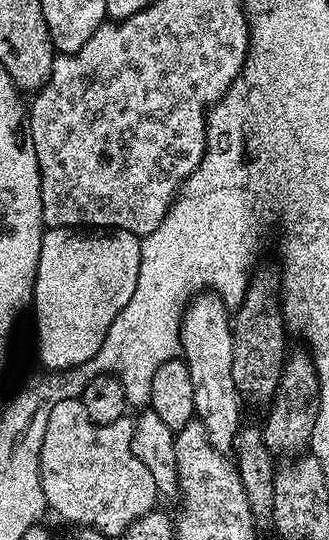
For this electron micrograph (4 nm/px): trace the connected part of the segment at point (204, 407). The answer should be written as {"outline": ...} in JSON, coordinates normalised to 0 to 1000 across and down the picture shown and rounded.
{"outline":[[[626,541],[602,544],[550,583],[550,656],[581,689],[581,719],[593,719],[593,774],[617,785],[632,800],[641,822],[666,839],[693,843],[711,831],[720,804],[733,798],[733,750],[739,739],[726,719],[714,719],[714,696],[702,696],[702,667],[708,665],[708,607],[702,574],[663,544]]]}

